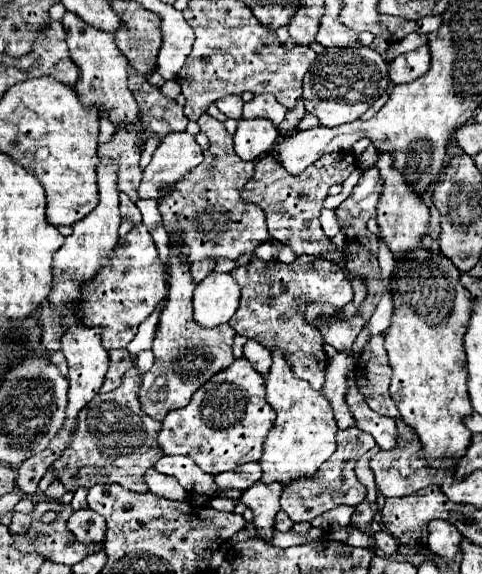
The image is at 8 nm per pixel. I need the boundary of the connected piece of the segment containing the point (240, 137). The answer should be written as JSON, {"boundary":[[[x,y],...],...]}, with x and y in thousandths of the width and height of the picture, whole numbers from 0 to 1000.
{"boundary":[[[546,206],[500,209],[488,230],[488,265],[500,279],[533,279],[571,247],[571,216]]]}

